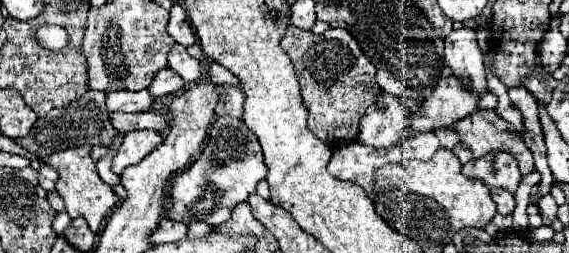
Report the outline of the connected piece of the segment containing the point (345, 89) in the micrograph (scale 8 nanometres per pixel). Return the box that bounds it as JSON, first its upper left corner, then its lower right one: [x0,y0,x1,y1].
[282,26,380,150]

